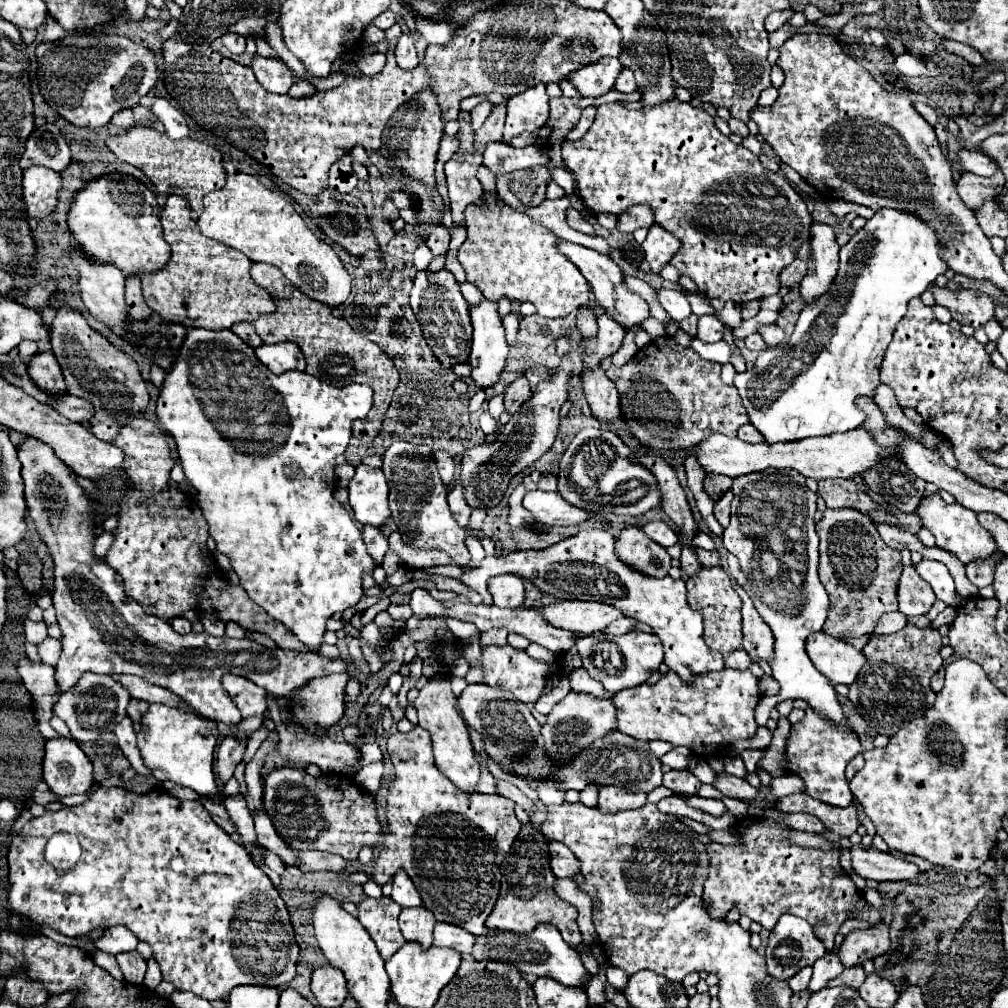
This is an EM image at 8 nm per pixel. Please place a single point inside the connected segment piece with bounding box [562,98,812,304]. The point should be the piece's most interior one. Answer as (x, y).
(739, 224)

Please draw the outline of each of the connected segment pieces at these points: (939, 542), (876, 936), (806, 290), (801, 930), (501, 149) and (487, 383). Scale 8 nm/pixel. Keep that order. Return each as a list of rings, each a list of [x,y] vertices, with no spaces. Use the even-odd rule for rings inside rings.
[[[932,494],[932,496],[922,498],[922,502],[918,506],[918,514],[924,520],[924,526],[934,534],[936,546],[954,554],[962,564],[968,564],[974,560],[984,560],[984,558],[990,558],[992,554],[998,552],[994,538],[990,536],[990,532],[986,528],[980,526],[976,512],[964,508],[958,502],[946,504],[938,494]]]
[[[880,922],[870,930],[850,932],[844,938],[842,946],[838,948],[838,956],[844,968],[852,968],[852,966],[862,966],[866,960],[874,960],[876,956],[884,954],[888,946],[890,946],[888,926]]]
[[[814,222],[812,224],[812,250],[808,260],[808,274],[800,282],[800,296],[806,304],[816,302],[824,292],[828,292],[828,286],[832,286],[832,280],[836,278],[838,270],[838,254],[840,246],[836,244],[836,236],[830,226]]]
[[[784,914],[780,916],[776,928],[770,932],[768,938],[768,946],[766,946],[766,970],[772,978],[780,978],[780,980],[790,980],[796,972],[800,972],[804,966],[812,966],[818,958],[822,958],[826,954],[824,944],[814,936],[812,926],[798,918],[798,916],[790,916]]]
[[[502,142],[488,144],[484,150],[484,166],[494,174],[508,174],[518,168],[528,168],[528,166],[544,166],[548,162],[548,152],[546,148],[536,148],[536,146],[526,146],[526,148],[514,148],[506,146]]]
[[[482,300],[480,306],[470,310],[470,318],[472,318],[472,326],[474,326],[474,336],[472,336],[472,352],[468,358],[468,364],[472,368],[470,378],[474,380],[474,384],[480,390],[492,388],[498,384],[500,380],[500,372],[506,366],[506,358],[508,358],[508,344],[504,340],[504,326],[502,320],[498,316],[498,304],[490,302],[490,300]]]

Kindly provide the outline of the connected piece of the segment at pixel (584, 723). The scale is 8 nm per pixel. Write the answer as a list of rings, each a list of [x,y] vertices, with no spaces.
[[[570,692],[546,716],[546,724],[542,726],[542,738],[544,738],[546,750],[552,758],[568,762],[574,754],[586,750],[594,740],[604,738],[606,732],[612,728],[616,728],[616,708],[610,698],[598,700],[590,694]]]

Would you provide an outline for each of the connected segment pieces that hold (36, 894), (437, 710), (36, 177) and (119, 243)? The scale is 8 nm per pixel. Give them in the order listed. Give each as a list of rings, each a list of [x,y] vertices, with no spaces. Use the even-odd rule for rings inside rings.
[[[98,786],[94,792],[90,792],[90,798],[80,804],[80,806],[72,806],[72,808],[62,808],[58,812],[44,812],[44,816],[40,818],[32,818],[30,822],[26,822],[18,834],[14,836],[12,844],[10,844],[10,852],[8,852],[8,866],[10,866],[10,874],[8,874],[8,882],[10,882],[10,892],[8,892],[8,902],[12,906],[12,910],[16,910],[18,914],[28,916],[32,922],[48,926],[58,930],[64,936],[86,936],[88,932],[96,930],[96,928],[110,928],[110,926],[126,926],[134,932],[134,936],[142,942],[148,942],[152,946],[152,956],[154,960],[160,964],[162,976],[166,982],[172,982],[176,986],[176,990],[188,990],[194,992],[206,1000],[226,1000],[228,992],[240,984],[260,984],[260,986],[286,986],[294,976],[296,976],[296,964],[298,964],[298,944],[294,938],[294,930],[290,924],[290,916],[288,910],[284,906],[284,900],[280,898],[276,886],[270,882],[270,878],[266,876],[264,870],[260,870],[252,856],[238,844],[234,842],[214,820],[212,816],[202,808],[202,804],[198,800],[178,800],[168,792],[158,792],[152,790],[148,794],[136,794],[130,792],[126,788],[102,788]],[[56,832],[68,832],[78,836],[80,846],[82,846],[82,856],[78,860],[78,864],[70,870],[70,872],[58,872],[52,864],[48,864],[44,860],[44,848],[46,842],[52,834]]]
[[[434,676],[430,678],[422,688],[418,698],[412,702],[412,706],[418,712],[418,724],[430,732],[432,736],[432,750],[434,750],[434,762],[438,770],[454,782],[464,792],[474,792],[476,782],[480,778],[480,768],[476,754],[472,750],[468,730],[464,726],[464,720],[458,716],[454,708],[454,694],[450,690],[450,680],[446,676]]]
[[[32,166],[24,170],[24,200],[30,218],[46,218],[58,206],[58,190],[62,178],[46,166]]]
[[[112,176],[92,180],[76,194],[68,214],[68,228],[88,260],[112,264],[126,278],[162,270],[170,258],[170,246],[162,236],[156,196],[134,178],[128,178],[128,182],[116,182]]]

